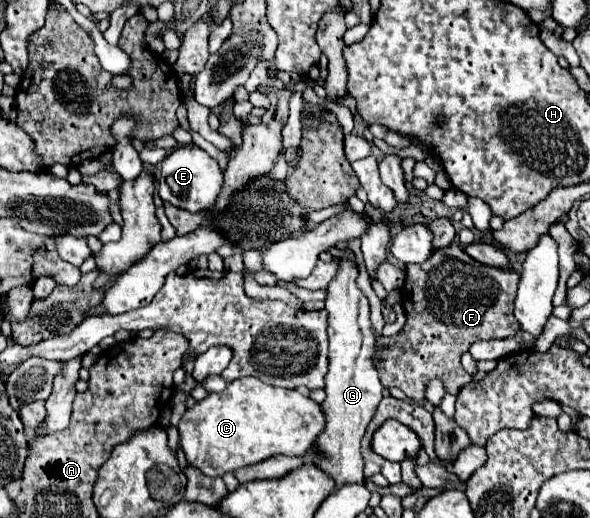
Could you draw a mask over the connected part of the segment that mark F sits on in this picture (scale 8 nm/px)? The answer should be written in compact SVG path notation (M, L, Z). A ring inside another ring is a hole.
M458 244L434 250L430 260L422 264L406 266L406 282L402 288L406 326L400 334L390 338L382 336L378 340L380 356L384 358L382 366L378 366L380 382L386 388L396 386L400 390L426 390L428 382L434 378L434 370L442 370L442 380L450 380L450 388L456 388L458 394L458 390L466 382L470 382L470 376L460 366L460 356L468 352L468 348L478 340L506 338L518 332L520 324L514 318L514 296L518 278L520 274L514 268L490 268L486 264L478 264L474 258L466 256L466 252Z

